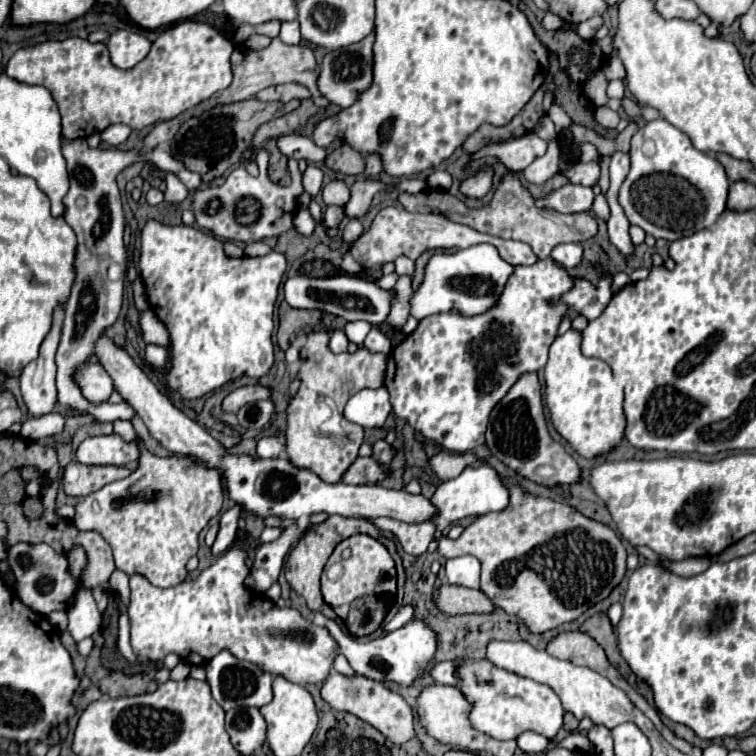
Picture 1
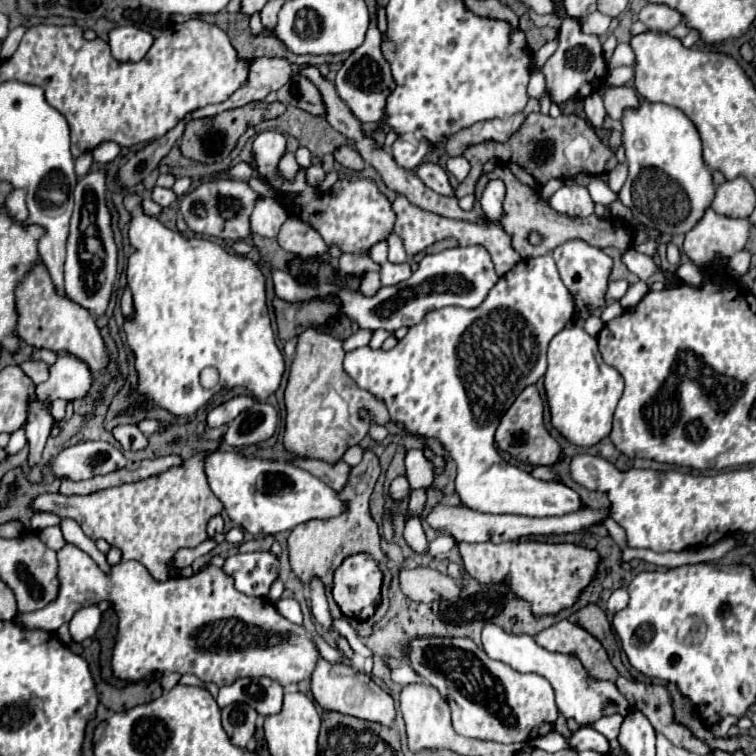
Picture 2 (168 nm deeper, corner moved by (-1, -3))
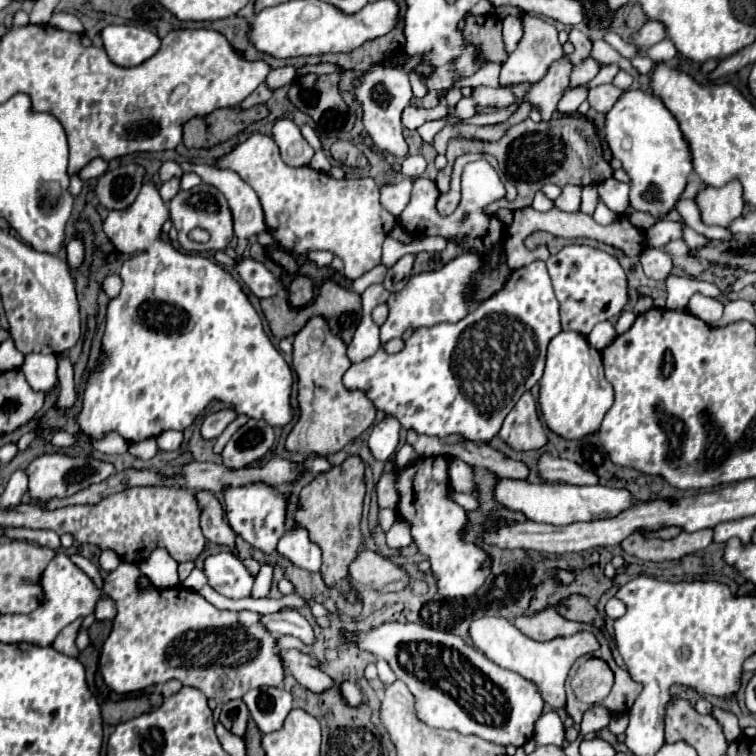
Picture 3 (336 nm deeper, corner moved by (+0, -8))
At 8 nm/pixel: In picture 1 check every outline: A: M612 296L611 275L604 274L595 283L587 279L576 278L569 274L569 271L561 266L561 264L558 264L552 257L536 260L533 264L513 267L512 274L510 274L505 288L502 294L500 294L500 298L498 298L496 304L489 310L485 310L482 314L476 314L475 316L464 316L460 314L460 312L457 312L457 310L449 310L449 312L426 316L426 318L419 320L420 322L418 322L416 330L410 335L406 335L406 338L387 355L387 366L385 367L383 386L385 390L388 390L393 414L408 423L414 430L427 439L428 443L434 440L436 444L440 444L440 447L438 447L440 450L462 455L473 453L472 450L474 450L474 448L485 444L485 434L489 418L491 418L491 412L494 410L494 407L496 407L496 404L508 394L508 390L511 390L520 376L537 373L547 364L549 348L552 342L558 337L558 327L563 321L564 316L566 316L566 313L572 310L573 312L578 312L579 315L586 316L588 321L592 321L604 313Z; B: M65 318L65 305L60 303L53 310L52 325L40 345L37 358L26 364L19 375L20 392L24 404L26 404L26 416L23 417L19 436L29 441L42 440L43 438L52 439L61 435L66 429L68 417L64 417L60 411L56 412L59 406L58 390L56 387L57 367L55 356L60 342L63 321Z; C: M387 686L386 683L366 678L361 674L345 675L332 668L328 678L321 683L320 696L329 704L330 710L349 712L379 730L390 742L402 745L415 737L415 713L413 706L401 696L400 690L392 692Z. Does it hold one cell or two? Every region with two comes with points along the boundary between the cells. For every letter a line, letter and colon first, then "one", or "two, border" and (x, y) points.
A: two, border (576, 278), (574, 285), (560, 298), (569, 309)
B: two, border (55, 411), (38, 417), (26, 416)
C: one

